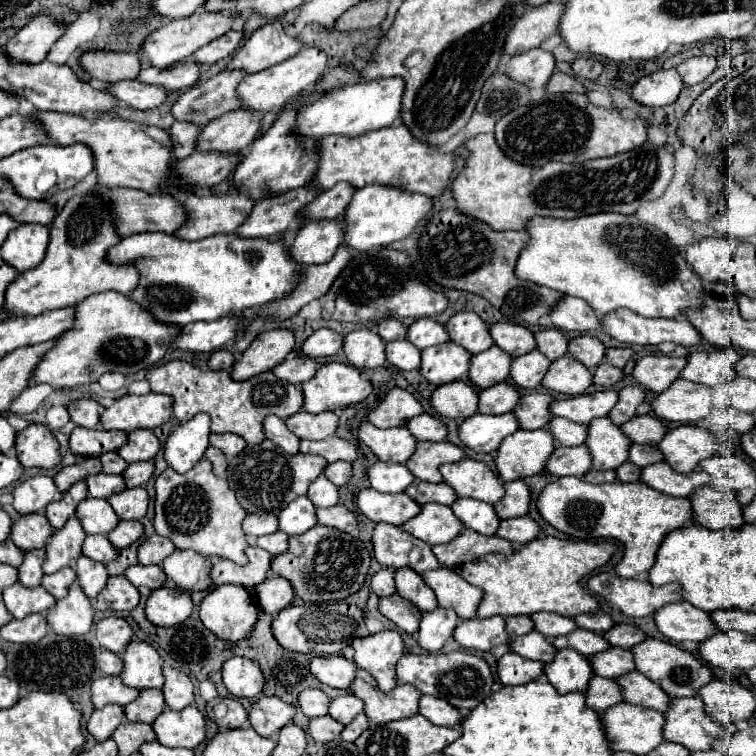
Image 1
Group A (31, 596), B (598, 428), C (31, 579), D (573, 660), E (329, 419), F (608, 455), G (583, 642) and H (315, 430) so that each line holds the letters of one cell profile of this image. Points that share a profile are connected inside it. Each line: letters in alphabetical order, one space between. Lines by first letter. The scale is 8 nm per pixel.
A
B F
C
D
E H
G

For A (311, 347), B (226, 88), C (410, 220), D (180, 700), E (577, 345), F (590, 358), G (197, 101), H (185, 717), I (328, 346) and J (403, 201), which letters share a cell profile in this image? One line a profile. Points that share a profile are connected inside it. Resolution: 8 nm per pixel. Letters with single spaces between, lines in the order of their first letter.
A I
B G
C J
D
E F
H

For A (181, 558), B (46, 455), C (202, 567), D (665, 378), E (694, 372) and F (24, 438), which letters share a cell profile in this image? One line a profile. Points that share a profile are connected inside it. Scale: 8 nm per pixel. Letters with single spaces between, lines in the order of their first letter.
A C
B F
D
E

